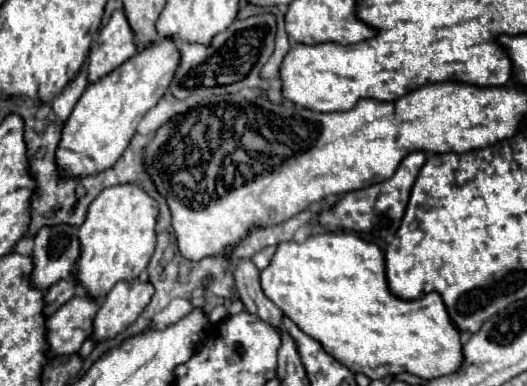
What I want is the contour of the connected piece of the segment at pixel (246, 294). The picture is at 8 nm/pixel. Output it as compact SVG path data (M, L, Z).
M241 260L235 270L237 280L237 292L245 304L245 310L251 314L257 314L265 322L273 324L281 330L281 310L263 294L259 284L259 270L251 260Z

